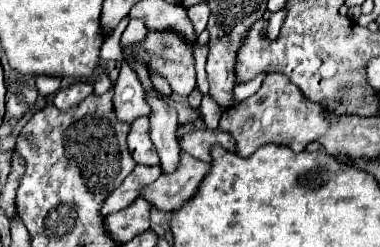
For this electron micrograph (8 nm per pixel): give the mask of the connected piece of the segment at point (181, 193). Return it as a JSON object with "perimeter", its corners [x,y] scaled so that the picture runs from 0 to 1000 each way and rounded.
{"perimeter":[[[479,619],[468,684],[453,709],[426,700],[395,757],[379,757],[368,789],[389,806],[411,846],[474,846],[511,798],[547,692],[553,660],[532,660],[505,628]]]}

